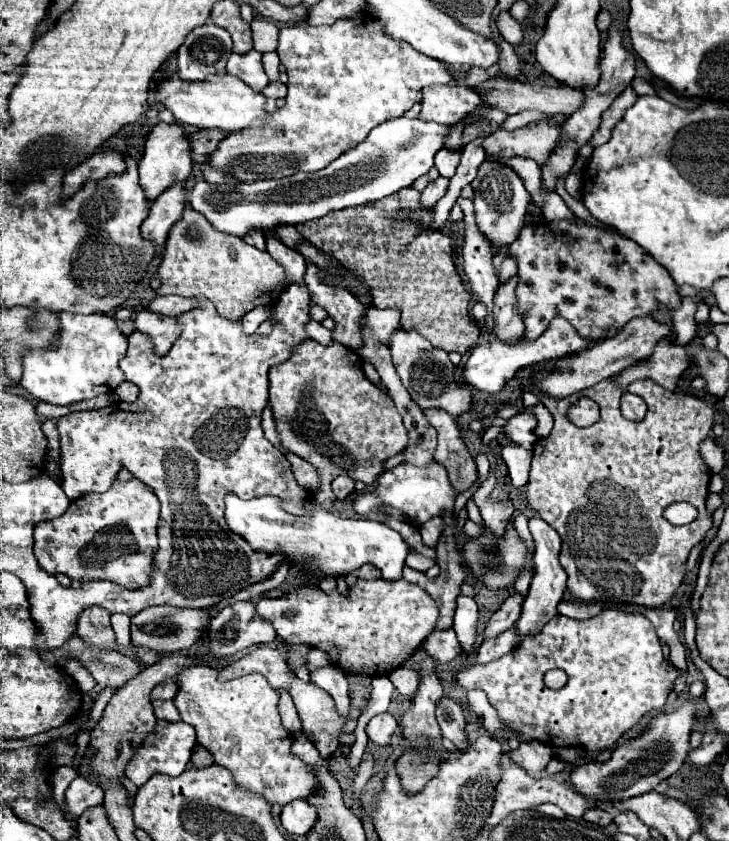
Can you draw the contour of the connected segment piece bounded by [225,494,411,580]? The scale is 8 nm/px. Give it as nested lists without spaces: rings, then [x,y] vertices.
[[[227,494],[225,518],[233,532],[241,534],[255,550],[275,552],[283,550],[285,562],[299,566],[303,572],[311,570],[317,578],[349,574],[363,564],[373,564],[383,572],[385,580],[399,580],[403,562],[411,546],[399,532],[375,520],[351,520],[321,510],[315,498],[309,500],[307,516],[293,516],[281,508],[281,500],[273,496],[261,496],[253,500],[241,500],[235,494]]]

